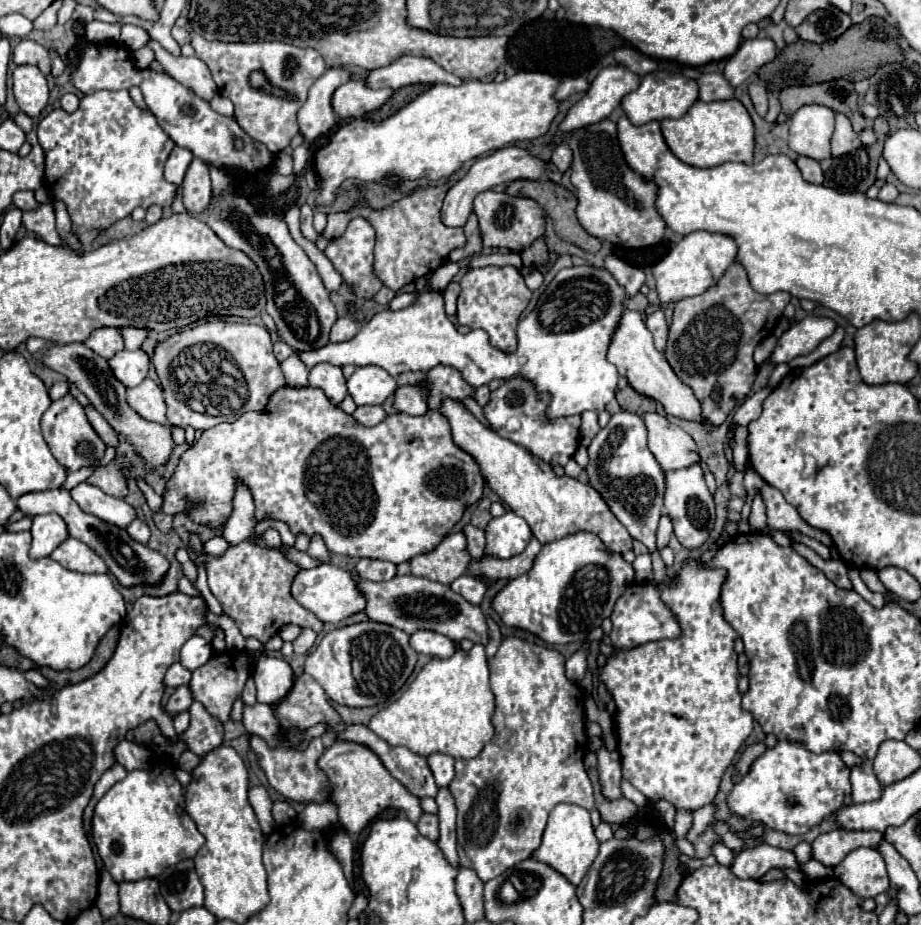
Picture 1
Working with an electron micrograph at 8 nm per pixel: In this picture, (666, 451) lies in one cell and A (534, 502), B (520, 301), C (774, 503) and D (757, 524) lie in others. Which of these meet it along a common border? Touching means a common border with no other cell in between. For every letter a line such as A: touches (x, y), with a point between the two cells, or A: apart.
A: apart
B: apart
C: apart
D: apart

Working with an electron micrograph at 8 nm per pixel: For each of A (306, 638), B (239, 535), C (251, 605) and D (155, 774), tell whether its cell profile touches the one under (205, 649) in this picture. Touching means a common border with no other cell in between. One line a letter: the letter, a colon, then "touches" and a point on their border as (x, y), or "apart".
A: apart
B: apart
C: apart
D: apart

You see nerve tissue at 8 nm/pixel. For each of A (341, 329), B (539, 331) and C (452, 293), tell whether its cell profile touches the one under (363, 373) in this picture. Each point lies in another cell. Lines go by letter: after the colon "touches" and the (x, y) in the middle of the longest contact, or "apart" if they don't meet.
A: apart
B: touches (378, 366)
C: apart

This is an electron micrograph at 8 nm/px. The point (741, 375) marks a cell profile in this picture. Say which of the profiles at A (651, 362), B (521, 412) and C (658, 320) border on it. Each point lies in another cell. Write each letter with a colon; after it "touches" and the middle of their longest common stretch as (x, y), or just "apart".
A: touches (686, 384)
B: apart
C: touches (667, 336)

